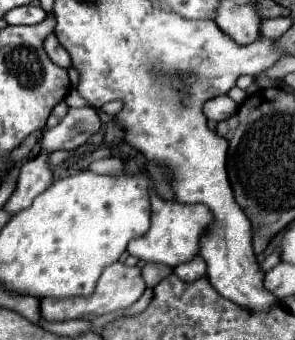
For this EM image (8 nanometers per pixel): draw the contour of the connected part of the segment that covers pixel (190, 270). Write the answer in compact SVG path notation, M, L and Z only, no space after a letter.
M195 257L193 261L189 263L183 263L183 265L177 265L175 267L175 275L181 279L181 281L197 281L199 277L205 277L207 275L207 267L205 267L205 261L201 257Z

